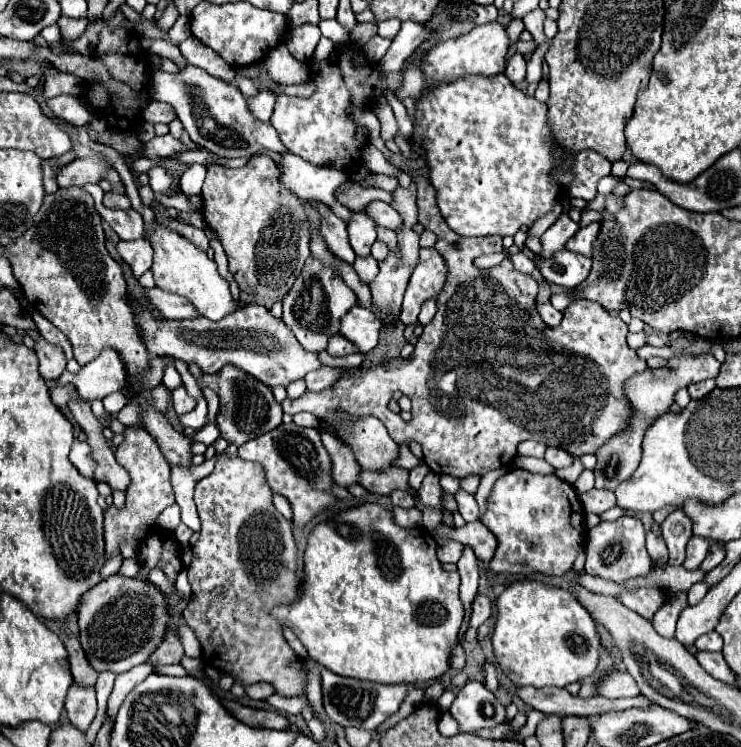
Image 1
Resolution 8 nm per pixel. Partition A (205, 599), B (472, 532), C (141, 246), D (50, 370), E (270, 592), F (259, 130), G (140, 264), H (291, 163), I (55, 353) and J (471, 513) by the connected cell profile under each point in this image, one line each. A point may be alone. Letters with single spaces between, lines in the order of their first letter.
A E
B
C G
D I
F
H
J

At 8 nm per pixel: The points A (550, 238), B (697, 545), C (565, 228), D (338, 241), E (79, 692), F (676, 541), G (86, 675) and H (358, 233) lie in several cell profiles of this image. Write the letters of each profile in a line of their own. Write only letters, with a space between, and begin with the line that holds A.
A C
B
D
E
F
G
H

